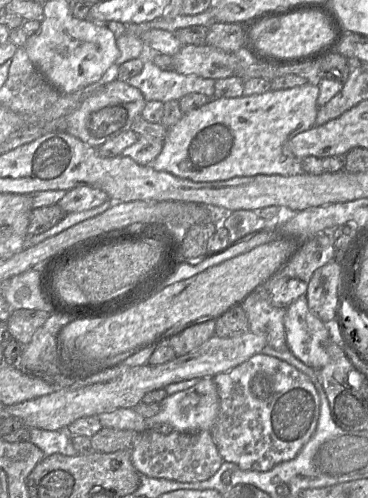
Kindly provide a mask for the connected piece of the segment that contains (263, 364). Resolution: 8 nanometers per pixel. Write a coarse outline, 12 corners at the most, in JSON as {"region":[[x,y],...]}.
{"region":[[259,353],[213,377],[223,460],[266,472],[316,430],[308,376]]}

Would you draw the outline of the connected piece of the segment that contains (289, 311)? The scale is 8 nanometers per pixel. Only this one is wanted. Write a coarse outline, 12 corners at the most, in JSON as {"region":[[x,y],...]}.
{"region":[[306,295],[286,307],[287,348],[315,370],[329,362],[330,325]]}

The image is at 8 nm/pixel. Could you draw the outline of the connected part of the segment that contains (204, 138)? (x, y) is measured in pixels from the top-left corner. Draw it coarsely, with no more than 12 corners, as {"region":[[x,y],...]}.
{"region":[[319,88],[212,98],[150,166],[213,182],[302,172]]}

